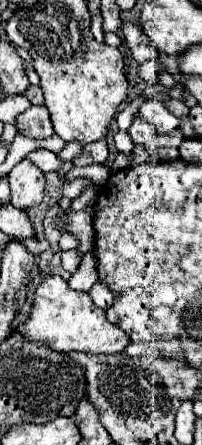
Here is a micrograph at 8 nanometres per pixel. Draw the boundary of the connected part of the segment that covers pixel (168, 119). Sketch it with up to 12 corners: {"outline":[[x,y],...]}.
{"outline":[[146,99],[140,115],[160,133],[176,131],[180,121],[160,99]]}

